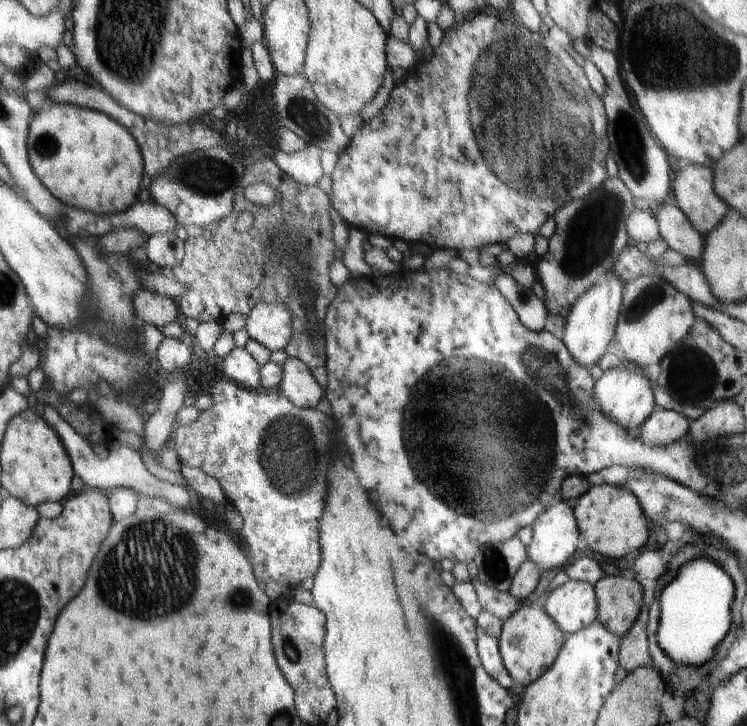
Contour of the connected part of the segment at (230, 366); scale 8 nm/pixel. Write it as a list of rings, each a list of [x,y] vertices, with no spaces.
[[[235,346],[223,360],[225,378],[246,389],[260,388],[260,369],[261,366],[244,347]]]

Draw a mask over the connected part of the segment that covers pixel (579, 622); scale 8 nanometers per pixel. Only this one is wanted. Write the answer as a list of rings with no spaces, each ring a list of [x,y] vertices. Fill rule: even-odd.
[[[574,579],[549,592],[543,605],[566,638],[589,627],[597,619],[595,588]]]

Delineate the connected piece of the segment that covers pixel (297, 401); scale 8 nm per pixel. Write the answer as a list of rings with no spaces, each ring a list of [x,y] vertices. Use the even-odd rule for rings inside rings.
[[[288,357],[281,367],[280,393],[294,406],[314,408],[324,398],[324,390],[313,372],[299,358]]]

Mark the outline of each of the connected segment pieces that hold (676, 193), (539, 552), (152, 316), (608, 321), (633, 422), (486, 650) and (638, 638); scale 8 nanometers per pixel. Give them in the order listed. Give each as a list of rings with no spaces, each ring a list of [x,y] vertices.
[[[680,160],[672,187],[671,199],[684,211],[703,238],[728,212],[728,206],[714,194],[712,170],[708,166],[698,168],[686,160]]]
[[[562,500],[552,509],[542,511],[531,525],[533,526],[533,538],[527,546],[527,556],[539,565],[542,572],[566,568],[580,554],[582,544],[577,522],[574,518],[572,505],[566,501]]]
[[[144,288],[138,289],[133,298],[133,311],[138,321],[161,329],[165,324],[176,321],[176,301]]]
[[[612,272],[606,273],[600,282],[590,287],[581,294],[572,305],[571,311],[565,320],[564,335],[562,340],[568,347],[569,353],[582,366],[589,369],[592,364],[598,364],[598,360],[606,353],[610,340],[615,336],[619,310],[623,302],[623,286],[618,277],[614,278]]]
[[[632,365],[629,370],[620,368],[604,371],[602,376],[593,382],[594,396],[600,403],[600,408],[613,421],[622,424],[626,431],[641,428],[642,423],[650,416],[655,404],[649,382],[650,376],[654,378],[655,372],[644,369],[636,371],[636,367],[638,366]]]
[[[477,631],[477,651],[484,667],[484,670],[496,682],[500,683],[502,688],[507,691],[516,686],[516,681],[507,673],[500,651],[499,642],[495,636],[489,635],[486,631]]]
[[[642,606],[639,617],[630,632],[620,641],[619,665],[630,673],[637,668],[655,666],[648,651],[646,626],[648,607]]]

